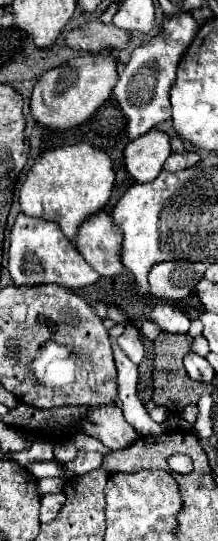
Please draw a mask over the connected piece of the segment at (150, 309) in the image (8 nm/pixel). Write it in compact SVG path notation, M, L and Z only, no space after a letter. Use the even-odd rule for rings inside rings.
M147 300L147 316L159 324L163 332L187 332L191 320L175 306L151 306Z

